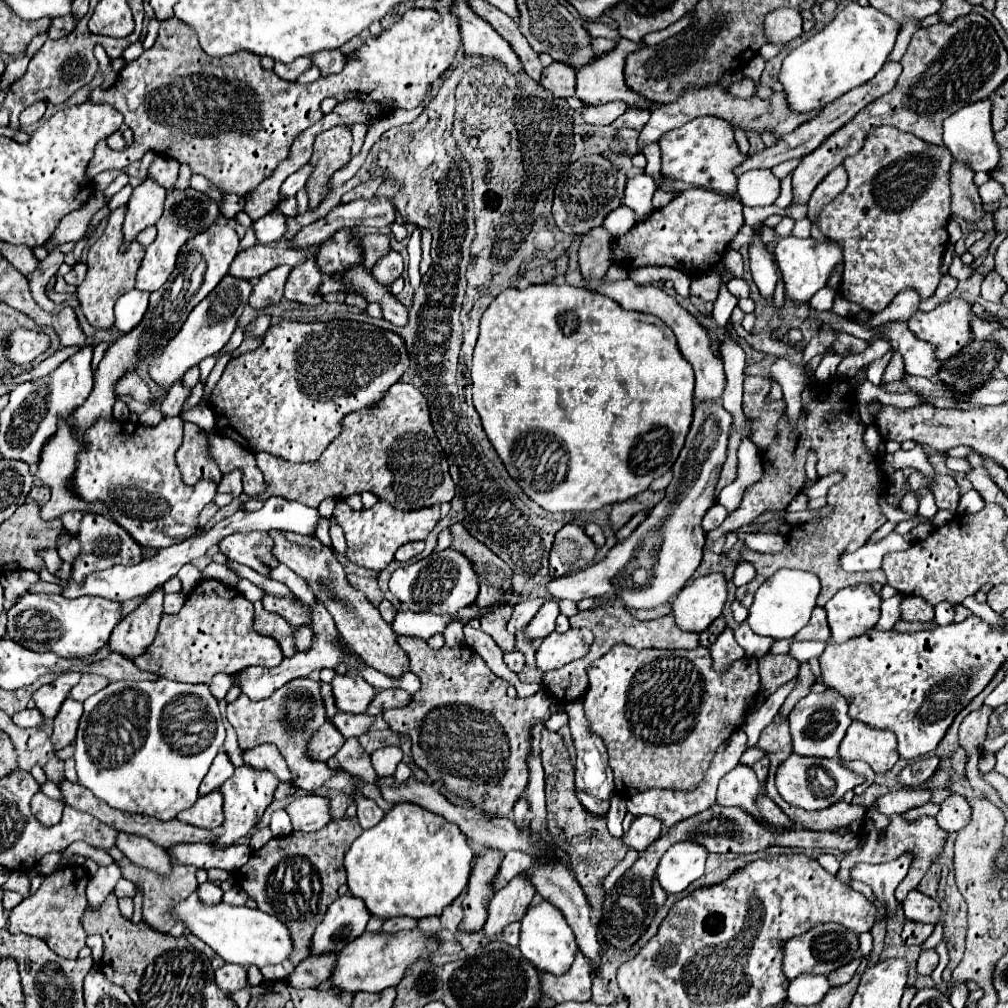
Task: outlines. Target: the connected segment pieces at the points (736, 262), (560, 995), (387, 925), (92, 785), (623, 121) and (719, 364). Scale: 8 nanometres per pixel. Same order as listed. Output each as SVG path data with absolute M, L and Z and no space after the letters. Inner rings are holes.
M727 249L725 255L723 255L723 271L731 273L733 277L743 277L743 257L739 251L733 251L733 249Z
M579 951L569 973L563 973L561 977L553 977L551 973L539 973L539 977L541 991L555 1003L589 1001L591 997L591 965Z
M389 917L389 919L383 921L381 931L385 931L385 933L399 933L399 931L413 929L413 927L417 927L417 921L413 921L413 919L407 919L407 917Z
M167 677L155 681L117 681L89 697L83 707L85 711L75 739L77 777L83 787L109 807L153 815L161 821L173 819L179 811L193 807L199 797L199 783L225 741L219 701L209 693L207 683L179 683Z
M627 109L621 117L617 117L617 121L613 121L611 125L615 129L623 129L623 127L633 127L633 129L643 129L645 123L649 121L649 109Z
M599 279L587 281L587 283L589 283L589 289L599 291L599 293L615 299L623 309L631 309L631 311L641 311L641 313L655 315L655 317L659 317L661 321L665 321L673 329L683 357L695 369L695 379L697 379L697 383L695 383L695 401L699 401L699 403L701 401L717 401L717 399L723 397L723 391L725 391L725 385L727 385L727 377L725 377L725 371L723 371L723 359L717 353L713 353L709 331L699 323L699 319L695 315L691 315L685 307L681 307L677 303L677 299L673 299L671 295L667 295L659 287L635 285L631 279L615 281L615 283L609 283L609 285L601 285Z

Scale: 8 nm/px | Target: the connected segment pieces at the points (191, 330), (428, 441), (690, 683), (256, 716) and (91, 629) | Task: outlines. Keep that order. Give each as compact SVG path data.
M229 273L221 279L221 283L217 285L217 289L213 289L213 293L209 293L209 297L205 297L205 301L201 301L201 305L197 305L185 325L181 327L181 331L167 343L167 347L163 349L161 357L157 357L151 365L149 365L149 373L151 379L157 381L163 387L173 385L177 379L183 377L183 373L197 365L201 359L217 353L231 337L231 333L235 331L235 325L247 305L247 299L253 291L253 283L245 281L245 279L233 279Z
M403 381L395 383L375 409L347 415L343 433L317 461L293 465L271 453L257 453L255 461L265 475L269 489L254 499L279 495L309 507L319 507L325 497L345 499L353 493L371 491L393 507L403 509L401 503L405 503L405 509L423 509L429 505L451 503L455 497L449 463L435 437L427 399L419 389Z
M613 645L613 649L609 653L605 653L605 657L593 661L589 665L589 691L583 699L585 703L585 717L589 721L589 729L593 729L593 733L597 733L609 751L609 767L613 769L615 775L615 793L621 797L631 797L637 795L645 789L693 789L693 785L699 785L701 777L705 777L705 769L709 769L717 747L729 739L731 731L737 731L743 727L751 701L757 697L759 689L761 689L761 681L759 681L759 671L757 671L757 659L755 657L743 657L737 659L727 671L717 673L713 669L713 657L709 657L709 649L707 647L697 647L691 651L669 651L669 649L633 649L631 645Z
M299 677L293 681L287 681L281 689L277 689L269 699L265 701L249 701L243 693L227 705L227 719L237 731L239 747L251 749L259 743L273 743L281 751L281 755L287 761L289 771L293 773L293 785L305 791L319 789L327 779L337 775L341 769L331 769L327 761L313 761L305 749L309 749L309 737L317 733L317 729L327 721L325 715L325 703L321 697L321 683L313 681L309 677Z
M25 593L9 611L7 611L7 637L21 647L33 651L53 651L61 657L89 657L99 647L103 647L113 631L113 627L121 621L121 603L109 601L103 597L77 597L67 599L61 595L47 595L47 593Z

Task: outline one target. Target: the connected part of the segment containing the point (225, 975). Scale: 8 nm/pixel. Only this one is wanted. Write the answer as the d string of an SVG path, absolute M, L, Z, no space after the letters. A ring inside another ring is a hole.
M225 963L221 969L215 971L215 981L225 993L235 993L247 983L247 969L241 965Z

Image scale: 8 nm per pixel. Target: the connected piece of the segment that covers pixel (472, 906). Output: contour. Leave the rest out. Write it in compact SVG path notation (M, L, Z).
M489 849L487 853L479 855L473 863L473 871L469 877L469 891L463 901L465 917L461 921L461 927L465 931L477 931L485 925L487 919L487 905L491 899L491 881L499 871L499 863L503 859L503 853Z

